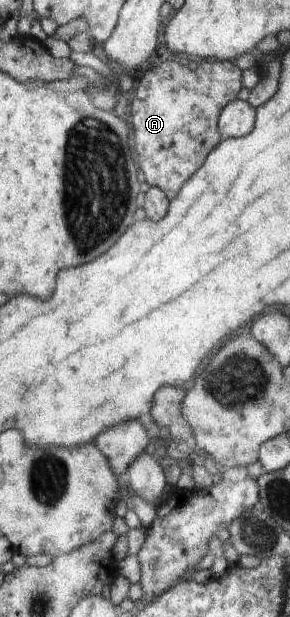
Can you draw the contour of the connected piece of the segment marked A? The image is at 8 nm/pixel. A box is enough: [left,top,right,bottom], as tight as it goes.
[128,59,241,201]

